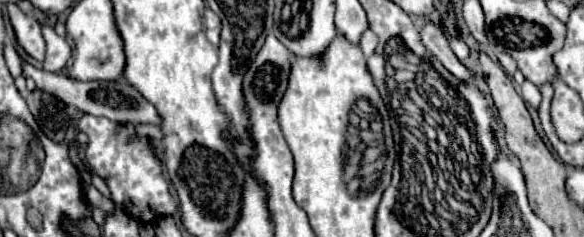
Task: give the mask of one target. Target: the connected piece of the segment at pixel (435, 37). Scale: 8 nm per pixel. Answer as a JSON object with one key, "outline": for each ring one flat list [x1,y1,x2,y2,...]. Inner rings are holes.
{"outline":[[426,24,426,26,420,30,420,36,422,36,422,42,426,44,426,48,428,48,456,78,462,78,464,82,472,82,472,76,470,76,468,68,454,56,454,52,452,52,450,46,448,46,446,36,442,34,442,30,440,30,436,24]]}

